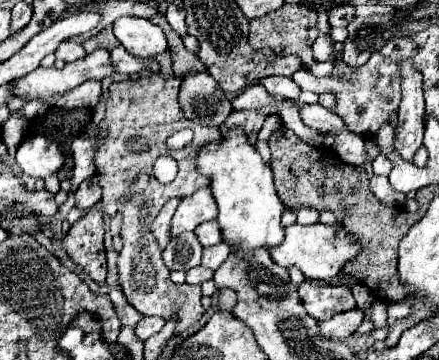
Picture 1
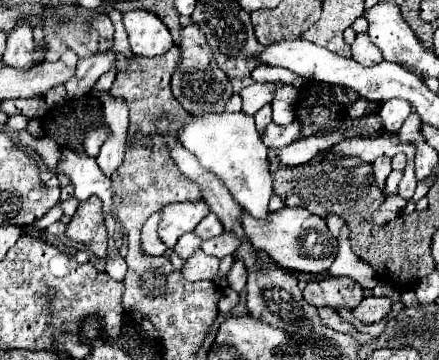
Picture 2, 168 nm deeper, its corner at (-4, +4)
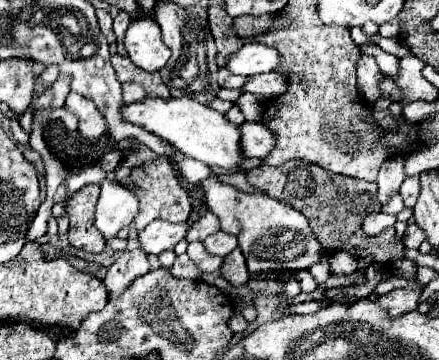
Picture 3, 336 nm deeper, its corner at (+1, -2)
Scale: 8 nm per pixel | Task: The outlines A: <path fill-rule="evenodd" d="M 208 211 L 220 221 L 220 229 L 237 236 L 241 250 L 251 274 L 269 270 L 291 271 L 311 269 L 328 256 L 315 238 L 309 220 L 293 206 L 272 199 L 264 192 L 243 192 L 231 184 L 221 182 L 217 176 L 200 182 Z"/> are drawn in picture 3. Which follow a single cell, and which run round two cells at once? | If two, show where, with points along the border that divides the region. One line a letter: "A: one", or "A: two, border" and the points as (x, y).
A: one

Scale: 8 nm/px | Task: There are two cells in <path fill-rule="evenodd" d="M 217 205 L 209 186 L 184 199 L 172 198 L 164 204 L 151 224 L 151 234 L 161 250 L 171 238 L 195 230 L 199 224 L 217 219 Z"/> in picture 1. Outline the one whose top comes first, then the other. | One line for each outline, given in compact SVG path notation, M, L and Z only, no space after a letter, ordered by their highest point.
M209 186L181 199L170 223L170 237L195 230L199 224L217 219L217 205Z
M172 198L169 202L166 202L151 224L151 234L154 235L154 239L162 251L165 250L167 244L170 243L171 218L174 216L174 212L176 208L178 208L180 201L181 199Z

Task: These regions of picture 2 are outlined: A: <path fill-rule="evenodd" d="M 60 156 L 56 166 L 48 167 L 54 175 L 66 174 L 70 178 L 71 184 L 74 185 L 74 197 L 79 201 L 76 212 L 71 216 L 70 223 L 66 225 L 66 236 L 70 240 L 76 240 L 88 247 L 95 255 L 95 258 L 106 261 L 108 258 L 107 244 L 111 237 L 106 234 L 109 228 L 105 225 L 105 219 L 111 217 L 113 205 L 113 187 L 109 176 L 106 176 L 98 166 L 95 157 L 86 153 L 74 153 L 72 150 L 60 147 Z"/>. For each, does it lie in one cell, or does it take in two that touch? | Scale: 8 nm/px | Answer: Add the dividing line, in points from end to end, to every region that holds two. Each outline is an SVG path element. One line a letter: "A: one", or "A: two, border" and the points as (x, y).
A: two, border (79, 202), (92, 195), (95, 196), (101, 202), (102, 213), (106, 217)

